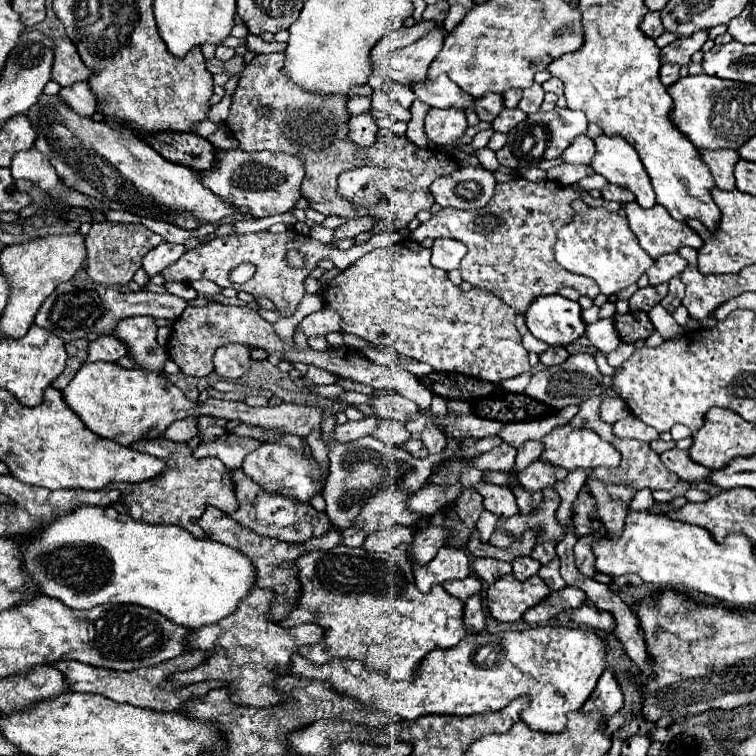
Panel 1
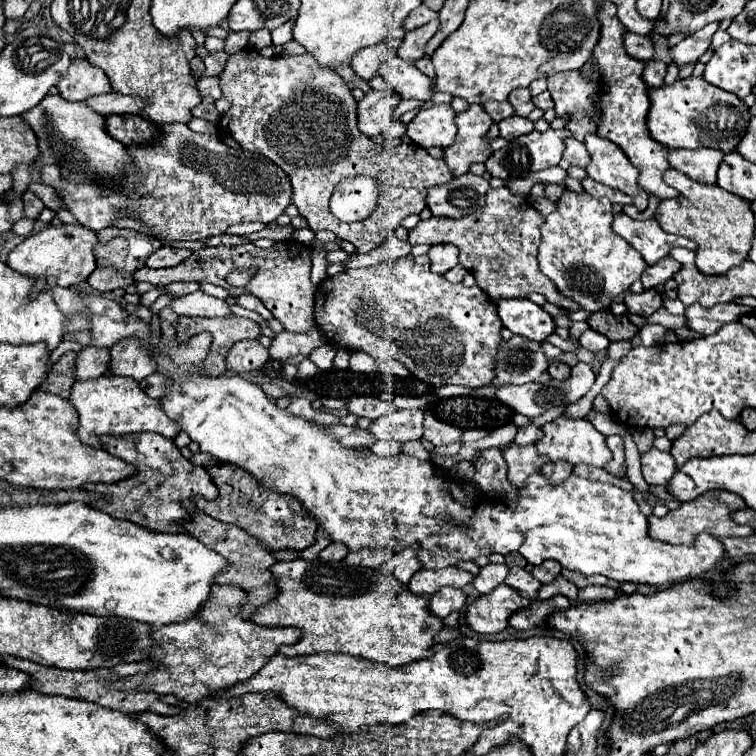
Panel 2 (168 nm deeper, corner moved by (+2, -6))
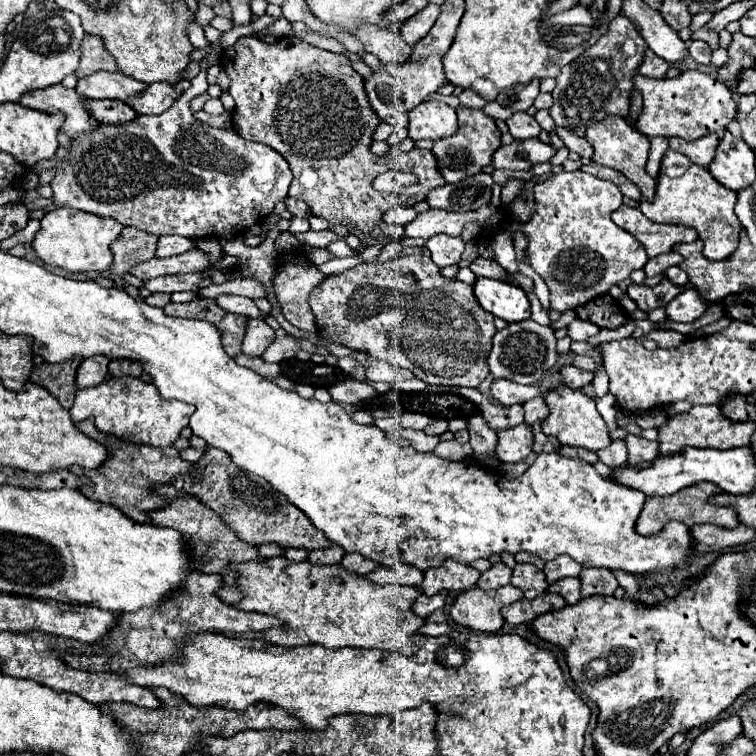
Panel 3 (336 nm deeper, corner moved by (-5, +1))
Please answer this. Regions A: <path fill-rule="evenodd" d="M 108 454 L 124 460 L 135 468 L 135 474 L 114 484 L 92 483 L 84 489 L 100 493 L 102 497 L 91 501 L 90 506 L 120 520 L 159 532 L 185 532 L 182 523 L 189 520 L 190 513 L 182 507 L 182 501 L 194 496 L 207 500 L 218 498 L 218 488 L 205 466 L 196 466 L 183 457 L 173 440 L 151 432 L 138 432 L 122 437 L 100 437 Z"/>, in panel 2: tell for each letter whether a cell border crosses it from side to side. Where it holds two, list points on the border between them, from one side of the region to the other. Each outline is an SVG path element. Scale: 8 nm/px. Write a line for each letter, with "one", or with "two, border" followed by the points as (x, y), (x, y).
A: one

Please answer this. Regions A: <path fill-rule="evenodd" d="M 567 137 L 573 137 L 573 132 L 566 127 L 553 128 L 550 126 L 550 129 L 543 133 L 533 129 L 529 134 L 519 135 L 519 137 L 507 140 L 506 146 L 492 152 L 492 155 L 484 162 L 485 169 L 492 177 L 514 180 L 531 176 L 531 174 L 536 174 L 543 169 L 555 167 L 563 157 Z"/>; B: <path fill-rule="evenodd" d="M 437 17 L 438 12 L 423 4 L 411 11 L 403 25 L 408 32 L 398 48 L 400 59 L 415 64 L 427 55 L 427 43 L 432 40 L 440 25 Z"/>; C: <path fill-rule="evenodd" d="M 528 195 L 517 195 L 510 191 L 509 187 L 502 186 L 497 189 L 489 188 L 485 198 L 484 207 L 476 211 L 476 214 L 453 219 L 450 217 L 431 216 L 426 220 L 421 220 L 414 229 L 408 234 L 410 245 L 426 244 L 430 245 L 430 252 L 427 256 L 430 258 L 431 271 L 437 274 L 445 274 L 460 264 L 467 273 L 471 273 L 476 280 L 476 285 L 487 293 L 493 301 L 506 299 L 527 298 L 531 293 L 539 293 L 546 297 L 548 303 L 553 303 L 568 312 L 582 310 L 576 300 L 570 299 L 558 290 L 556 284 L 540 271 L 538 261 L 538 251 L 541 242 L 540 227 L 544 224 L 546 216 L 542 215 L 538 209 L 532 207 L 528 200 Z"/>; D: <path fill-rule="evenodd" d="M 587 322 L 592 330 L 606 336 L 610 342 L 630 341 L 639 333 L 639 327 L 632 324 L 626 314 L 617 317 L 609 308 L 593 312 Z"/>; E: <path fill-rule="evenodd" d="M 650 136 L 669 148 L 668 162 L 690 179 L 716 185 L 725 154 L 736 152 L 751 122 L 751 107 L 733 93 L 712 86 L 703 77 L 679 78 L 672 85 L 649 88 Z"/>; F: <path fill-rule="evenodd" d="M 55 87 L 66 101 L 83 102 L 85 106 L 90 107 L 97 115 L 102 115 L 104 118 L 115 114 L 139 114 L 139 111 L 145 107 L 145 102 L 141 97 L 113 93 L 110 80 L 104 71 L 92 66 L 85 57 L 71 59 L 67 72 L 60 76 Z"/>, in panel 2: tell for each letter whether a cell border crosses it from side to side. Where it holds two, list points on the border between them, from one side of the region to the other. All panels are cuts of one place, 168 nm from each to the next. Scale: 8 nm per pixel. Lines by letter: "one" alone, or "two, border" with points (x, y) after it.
A: one
B: two, border (436, 18), (422, 26), (408, 30)
C: two, border (431, 246), (439, 243), (453, 244), (459, 250), (459, 263)
D: one
E: two, border (669, 150), (672, 148), (693, 149), (703, 146), (721, 150), (724, 154)
F: two, border (111, 92), (94, 94), (83, 102)

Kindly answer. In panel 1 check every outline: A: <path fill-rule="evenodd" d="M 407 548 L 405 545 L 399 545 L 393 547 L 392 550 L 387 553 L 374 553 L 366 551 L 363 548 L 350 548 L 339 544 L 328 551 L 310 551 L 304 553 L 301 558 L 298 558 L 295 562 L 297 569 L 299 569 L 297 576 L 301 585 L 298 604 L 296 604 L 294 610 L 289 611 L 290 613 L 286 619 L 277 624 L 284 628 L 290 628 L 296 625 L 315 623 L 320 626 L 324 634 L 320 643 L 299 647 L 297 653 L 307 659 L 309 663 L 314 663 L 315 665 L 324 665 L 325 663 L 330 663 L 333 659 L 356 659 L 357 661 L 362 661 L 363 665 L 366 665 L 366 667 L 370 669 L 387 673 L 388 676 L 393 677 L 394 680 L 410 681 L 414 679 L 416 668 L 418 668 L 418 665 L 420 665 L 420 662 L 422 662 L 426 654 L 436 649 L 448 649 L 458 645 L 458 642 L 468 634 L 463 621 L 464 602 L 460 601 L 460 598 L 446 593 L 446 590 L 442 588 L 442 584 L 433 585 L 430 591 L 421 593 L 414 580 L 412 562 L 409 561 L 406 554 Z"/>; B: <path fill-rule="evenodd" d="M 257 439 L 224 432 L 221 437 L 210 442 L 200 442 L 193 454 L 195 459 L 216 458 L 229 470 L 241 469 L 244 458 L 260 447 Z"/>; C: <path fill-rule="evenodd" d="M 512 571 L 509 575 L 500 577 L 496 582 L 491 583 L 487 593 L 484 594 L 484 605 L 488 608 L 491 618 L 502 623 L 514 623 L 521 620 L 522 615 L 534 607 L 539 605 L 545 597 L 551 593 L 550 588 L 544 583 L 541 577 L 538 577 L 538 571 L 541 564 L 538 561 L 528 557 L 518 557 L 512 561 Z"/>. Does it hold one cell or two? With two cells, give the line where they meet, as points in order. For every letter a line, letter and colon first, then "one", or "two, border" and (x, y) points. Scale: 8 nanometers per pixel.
A: one
B: one
C: two, border (511, 571), (519, 580), (524, 580), (533, 574), (537, 574)

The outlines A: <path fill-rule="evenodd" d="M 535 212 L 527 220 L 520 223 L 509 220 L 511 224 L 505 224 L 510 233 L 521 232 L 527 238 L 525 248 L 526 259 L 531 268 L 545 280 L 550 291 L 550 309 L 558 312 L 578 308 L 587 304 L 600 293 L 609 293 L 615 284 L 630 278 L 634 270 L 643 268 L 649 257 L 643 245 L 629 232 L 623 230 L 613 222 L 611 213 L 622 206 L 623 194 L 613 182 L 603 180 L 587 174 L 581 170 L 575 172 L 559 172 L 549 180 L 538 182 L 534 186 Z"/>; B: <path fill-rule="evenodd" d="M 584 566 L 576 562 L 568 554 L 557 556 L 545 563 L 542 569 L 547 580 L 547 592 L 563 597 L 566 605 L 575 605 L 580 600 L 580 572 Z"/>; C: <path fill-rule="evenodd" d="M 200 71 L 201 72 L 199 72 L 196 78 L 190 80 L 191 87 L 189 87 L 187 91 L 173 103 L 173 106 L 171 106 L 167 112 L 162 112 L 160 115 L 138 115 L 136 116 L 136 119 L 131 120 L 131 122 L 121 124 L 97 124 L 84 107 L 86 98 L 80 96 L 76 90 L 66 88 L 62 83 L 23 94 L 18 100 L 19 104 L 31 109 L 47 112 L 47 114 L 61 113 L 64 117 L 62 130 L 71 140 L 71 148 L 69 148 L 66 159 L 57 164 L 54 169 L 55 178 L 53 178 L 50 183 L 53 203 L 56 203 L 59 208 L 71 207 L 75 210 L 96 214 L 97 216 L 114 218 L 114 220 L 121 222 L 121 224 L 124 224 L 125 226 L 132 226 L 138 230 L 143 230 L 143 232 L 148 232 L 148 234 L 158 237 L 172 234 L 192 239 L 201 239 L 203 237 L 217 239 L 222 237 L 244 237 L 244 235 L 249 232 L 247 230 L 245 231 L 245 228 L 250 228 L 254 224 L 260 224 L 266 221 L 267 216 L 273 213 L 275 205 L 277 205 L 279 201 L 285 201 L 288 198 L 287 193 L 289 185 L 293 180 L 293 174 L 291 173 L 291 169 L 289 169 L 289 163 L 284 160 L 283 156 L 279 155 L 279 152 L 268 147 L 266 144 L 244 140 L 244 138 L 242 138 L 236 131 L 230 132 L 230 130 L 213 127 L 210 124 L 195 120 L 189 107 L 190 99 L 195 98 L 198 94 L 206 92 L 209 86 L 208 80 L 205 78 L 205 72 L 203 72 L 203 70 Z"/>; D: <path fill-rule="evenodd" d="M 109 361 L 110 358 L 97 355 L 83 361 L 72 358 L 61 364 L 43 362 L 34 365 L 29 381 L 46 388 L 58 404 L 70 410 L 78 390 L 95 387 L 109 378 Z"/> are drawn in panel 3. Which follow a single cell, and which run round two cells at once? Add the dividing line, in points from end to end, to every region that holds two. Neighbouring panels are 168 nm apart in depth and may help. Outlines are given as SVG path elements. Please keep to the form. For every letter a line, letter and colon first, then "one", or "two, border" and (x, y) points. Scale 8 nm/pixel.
A: one
B: two, border (579, 578), (569, 576), (558, 579), (548, 585)
C: two, border (97, 124), (93, 130), (85, 131), (71, 140)
D: two, border (82, 361), (76, 369), (74, 379), (74, 386), (77, 391)

